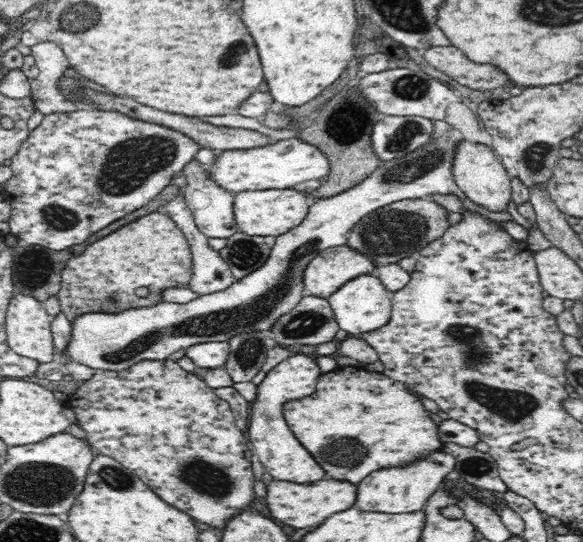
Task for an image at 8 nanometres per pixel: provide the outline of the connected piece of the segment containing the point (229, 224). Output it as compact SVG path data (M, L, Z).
M196 160L188 163L183 169L187 185L183 188L185 204L191 210L194 222L199 231L208 238L219 238L228 240L234 233L238 232L236 219L234 218L234 195L217 186Z

